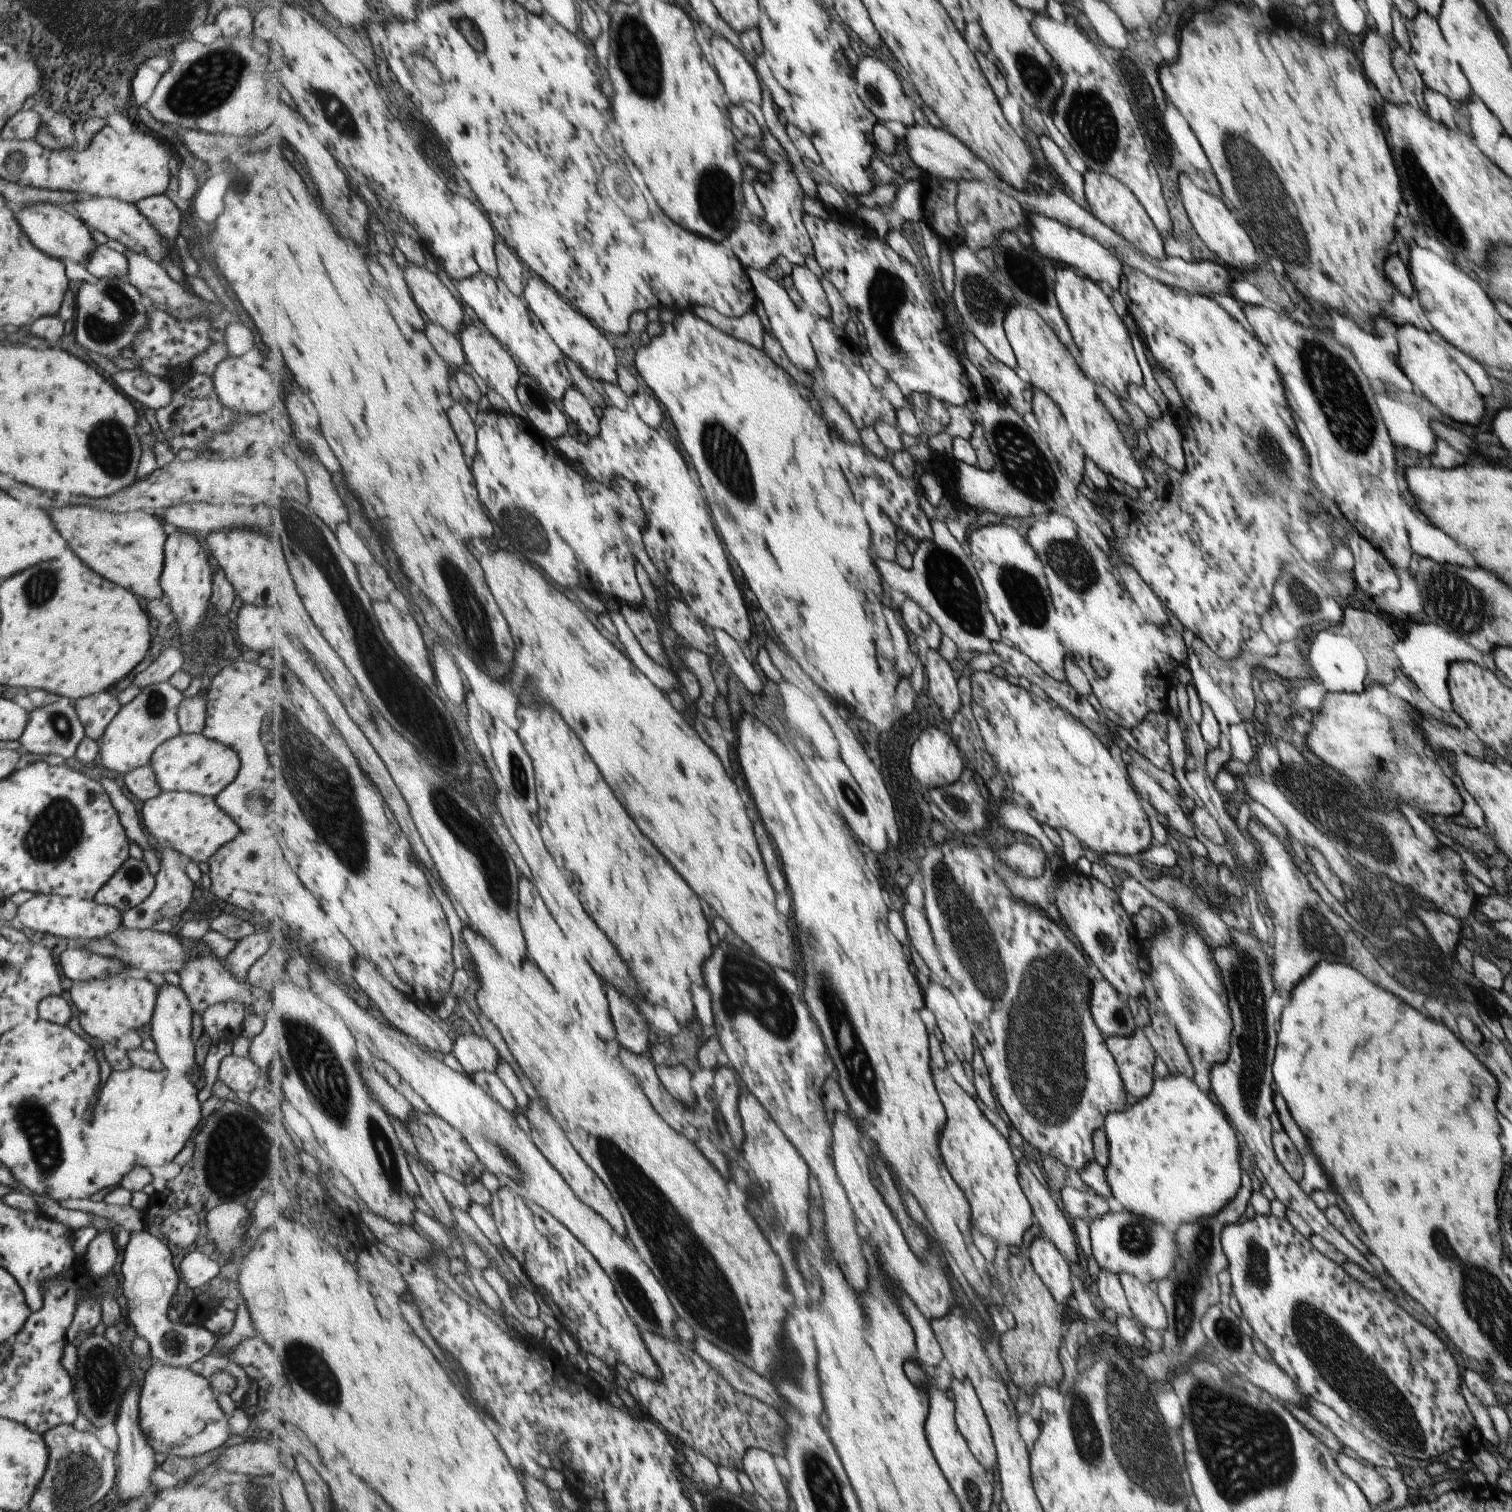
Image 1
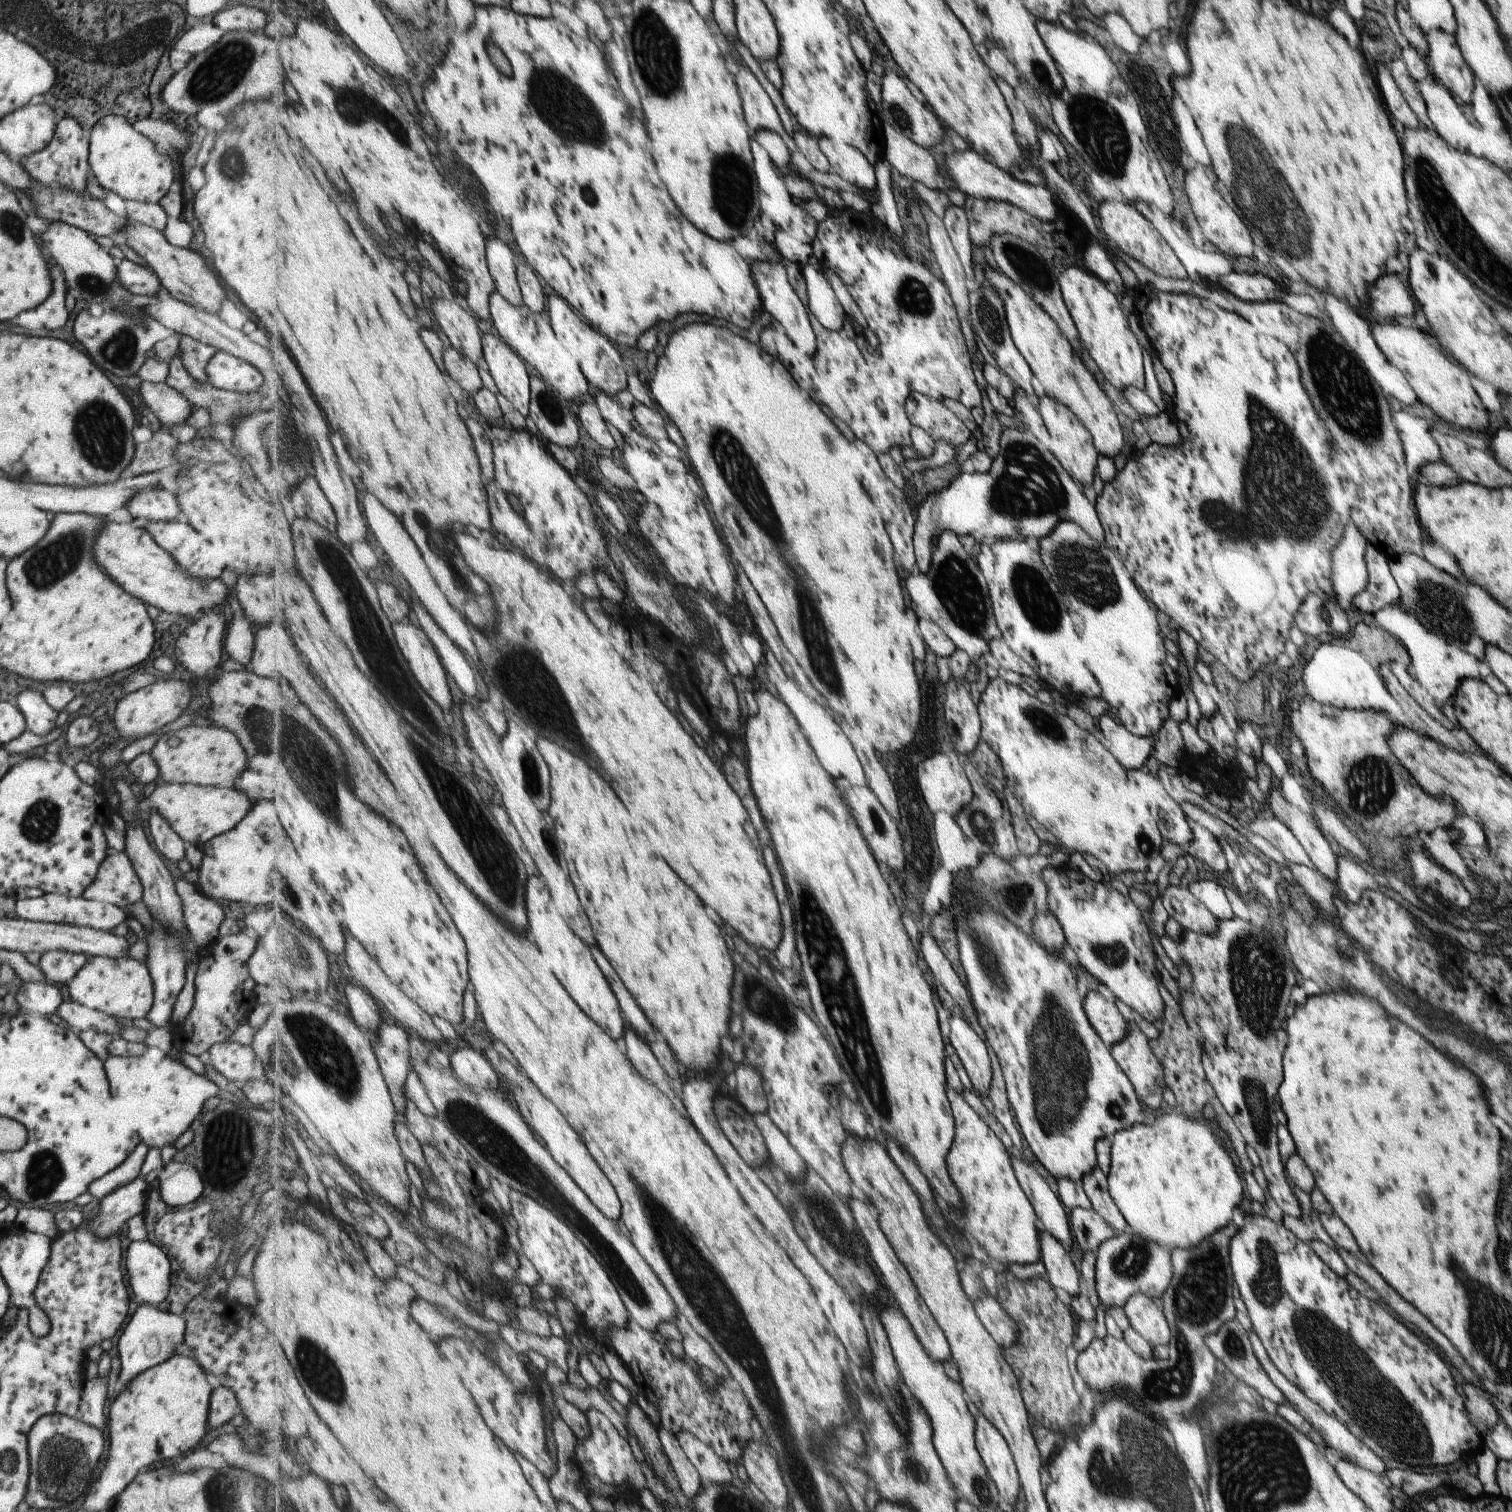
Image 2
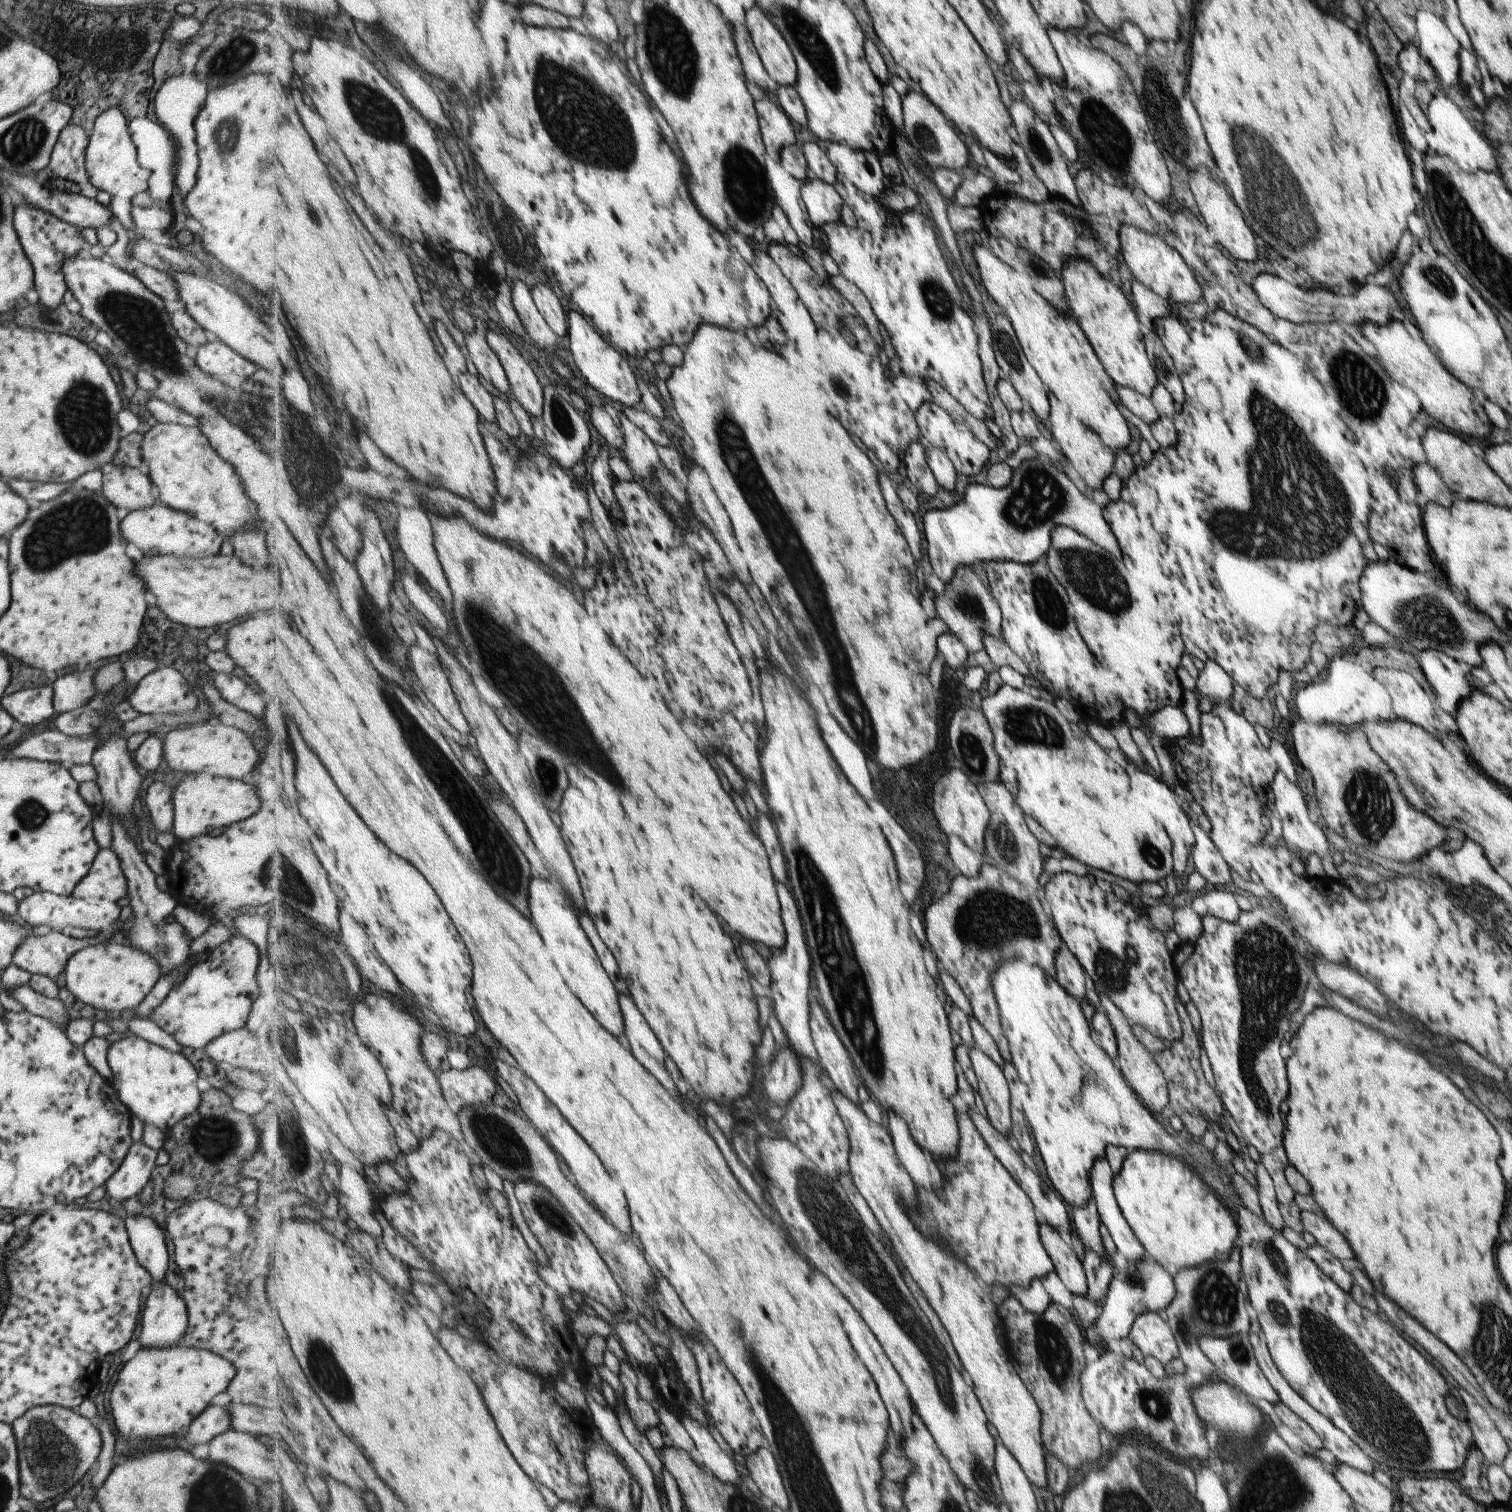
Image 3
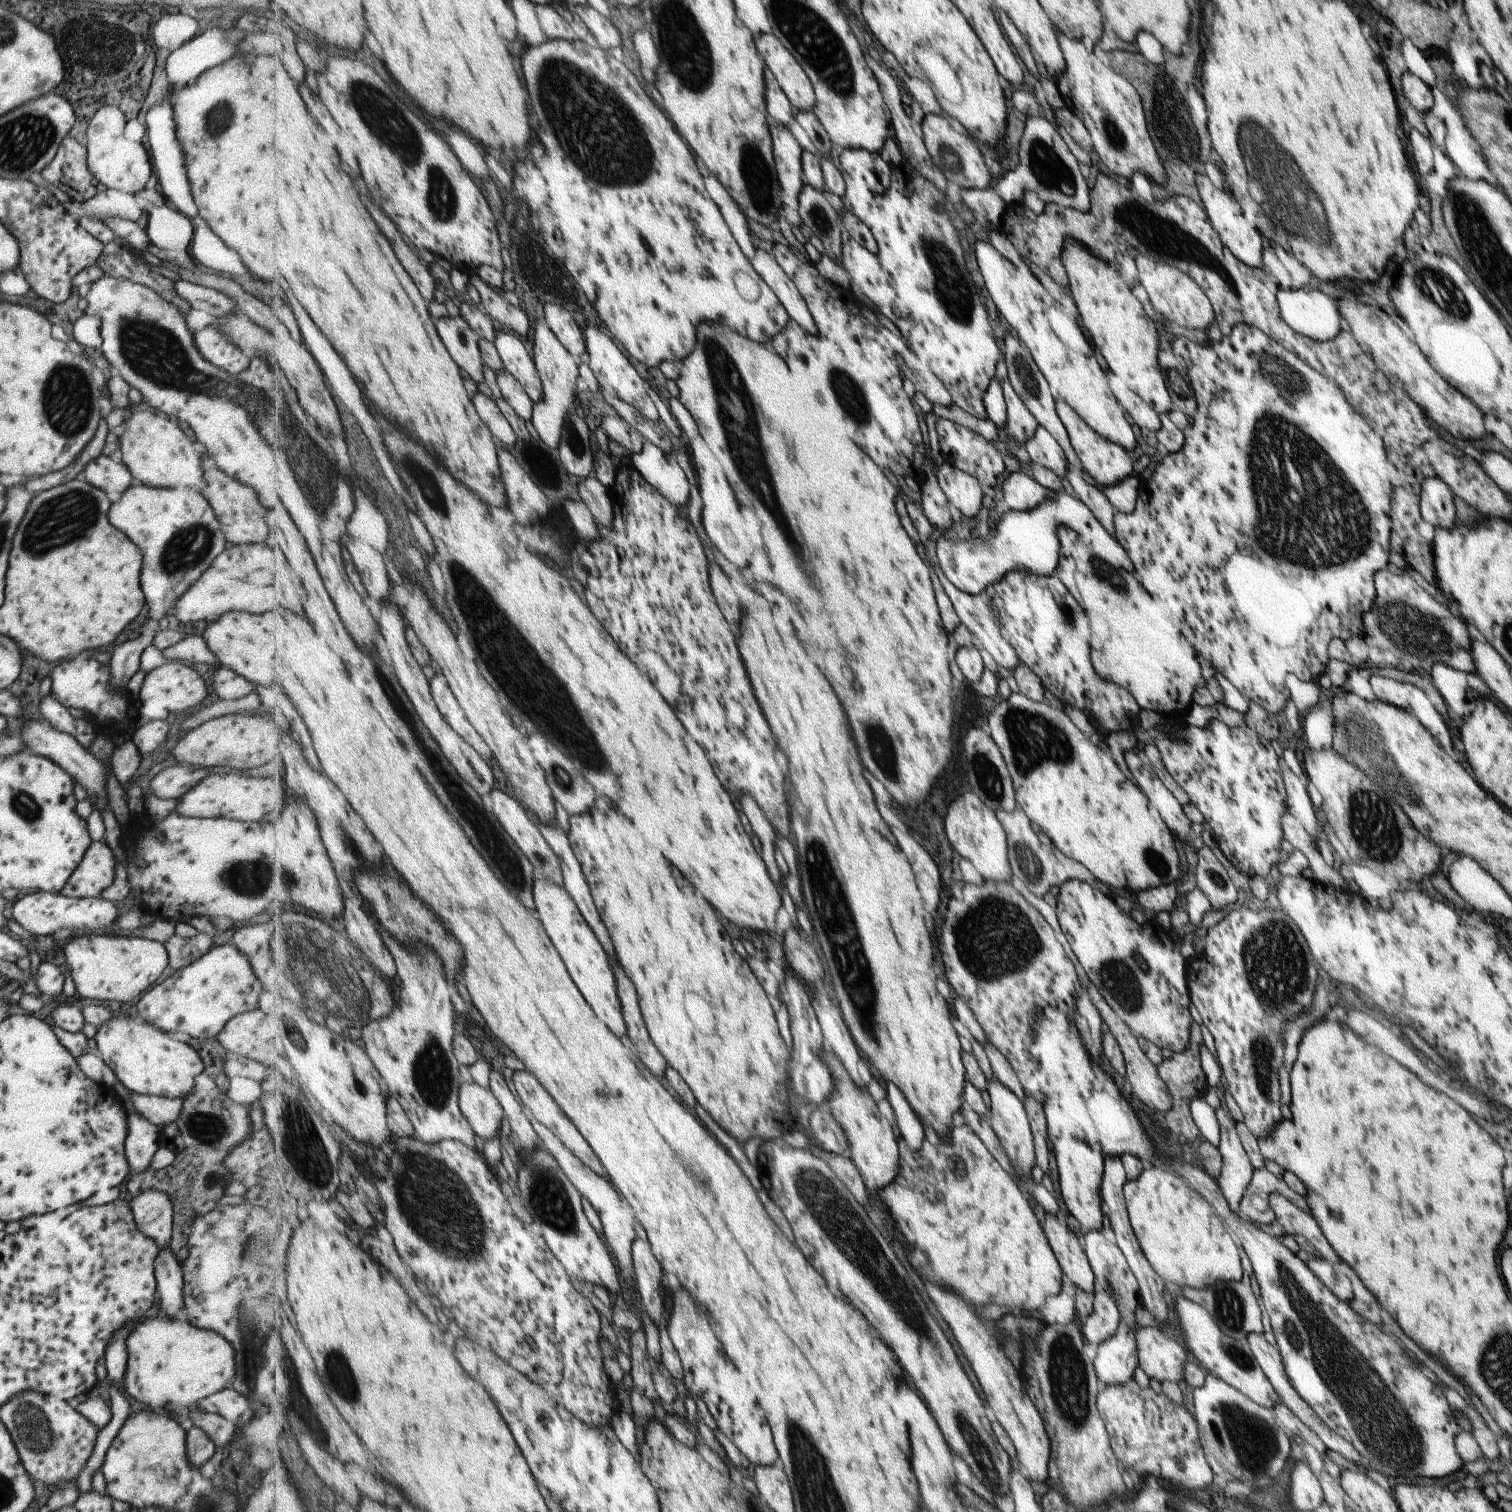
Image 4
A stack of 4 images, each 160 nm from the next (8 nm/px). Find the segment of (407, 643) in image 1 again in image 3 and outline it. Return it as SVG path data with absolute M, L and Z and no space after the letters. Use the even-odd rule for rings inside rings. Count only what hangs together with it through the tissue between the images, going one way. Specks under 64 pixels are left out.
M418 645L409 647L409 653L413 670L426 698L462 734L466 741L472 735L472 728L461 710L440 658Z

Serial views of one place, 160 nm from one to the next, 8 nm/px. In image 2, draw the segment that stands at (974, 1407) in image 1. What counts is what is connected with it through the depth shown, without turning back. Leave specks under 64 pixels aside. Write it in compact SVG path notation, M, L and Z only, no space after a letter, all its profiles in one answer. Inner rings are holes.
M980 1414L975 1418L974 1445L988 1475L997 1486L1000 1500L1014 1506L1021 1490L1016 1466L1003 1437Z

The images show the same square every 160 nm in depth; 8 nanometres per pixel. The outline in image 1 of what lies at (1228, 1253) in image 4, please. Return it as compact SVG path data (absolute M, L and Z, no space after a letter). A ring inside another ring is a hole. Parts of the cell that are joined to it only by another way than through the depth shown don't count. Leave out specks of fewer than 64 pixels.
M1169 1075L1163 1080L1155 1079L1150 1095L1139 1099L1131 1108L1107 1115L1102 1128L1108 1142L1108 1163L1104 1169L1104 1175L1113 1198L1128 1213L1134 1213L1137 1216L1151 1220L1153 1223L1162 1225L1173 1236L1176 1230L1184 1224L1195 1222L1197 1218L1214 1217L1237 1194L1239 1188L1239 1162L1237 1162L1239 1160L1239 1144L1237 1144L1235 1132L1231 1130L1231 1126L1223 1118L1219 1106L1215 1106L1191 1079L1185 1078L1183 1075Z

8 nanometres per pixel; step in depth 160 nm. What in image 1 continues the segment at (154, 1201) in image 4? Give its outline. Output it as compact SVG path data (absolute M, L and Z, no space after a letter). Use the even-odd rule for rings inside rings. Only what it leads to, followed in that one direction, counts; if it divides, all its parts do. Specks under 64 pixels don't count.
M65 1198L56 1201L66 1209L80 1210L87 1213L102 1216L107 1220L113 1220L123 1230L130 1232L129 1240L123 1247L121 1258L121 1292L127 1305L127 1316L134 1326L136 1334L144 1338L150 1348L150 1356L155 1362L174 1367L186 1367L191 1362L210 1354L217 1338L204 1327L190 1326L172 1322L166 1317L171 1295L175 1292L179 1275L171 1263L171 1254L166 1242L151 1236L147 1229L143 1228L141 1213L131 1206L118 1207L108 1205L103 1201L91 1202L86 1198Z

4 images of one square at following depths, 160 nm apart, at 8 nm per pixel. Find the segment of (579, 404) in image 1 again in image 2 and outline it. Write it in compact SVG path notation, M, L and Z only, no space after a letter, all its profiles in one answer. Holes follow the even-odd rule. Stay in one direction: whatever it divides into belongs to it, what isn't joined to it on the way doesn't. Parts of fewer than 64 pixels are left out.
M583 403L580 407L576 407L576 410L582 426L591 438L604 448L611 450L617 448L617 442L609 432L606 418L597 403Z

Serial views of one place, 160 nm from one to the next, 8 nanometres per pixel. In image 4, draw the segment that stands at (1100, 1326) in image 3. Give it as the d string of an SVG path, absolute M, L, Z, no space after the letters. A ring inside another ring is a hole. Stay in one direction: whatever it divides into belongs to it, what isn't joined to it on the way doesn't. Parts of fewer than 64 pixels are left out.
M1121 1322L1112 1337L1094 1346L1094 1367L1104 1387L1124 1385L1138 1370L1137 1342L1130 1326Z

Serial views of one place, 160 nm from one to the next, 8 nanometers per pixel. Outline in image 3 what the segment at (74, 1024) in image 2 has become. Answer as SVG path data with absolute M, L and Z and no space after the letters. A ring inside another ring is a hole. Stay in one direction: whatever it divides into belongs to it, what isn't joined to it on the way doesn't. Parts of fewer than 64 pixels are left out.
M27 985L15 986L10 993L10 996L17 1000L24 1010L28 1013L40 1016L49 1022L57 1022L64 1026L67 1021L67 1011L61 1002L55 999L47 998L46 996L37 994Z

